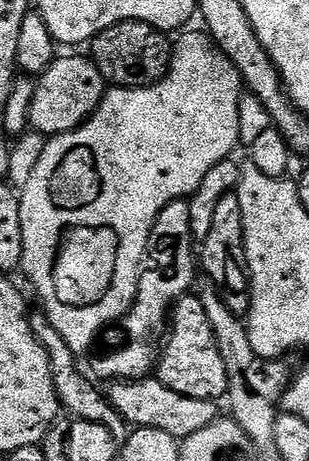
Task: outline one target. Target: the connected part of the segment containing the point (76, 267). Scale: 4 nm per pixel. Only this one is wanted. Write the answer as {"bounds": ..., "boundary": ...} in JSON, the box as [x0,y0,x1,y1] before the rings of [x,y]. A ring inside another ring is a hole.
{"bounds":[20,33,243,356],"boundary":[[[204,33],[185,34],[176,39],[173,48],[173,58],[169,62],[169,72],[153,86],[141,86],[138,90],[124,88],[106,89],[99,108],[90,118],[77,129],[50,137],[43,148],[43,156],[39,156],[39,164],[35,164],[35,172],[31,172],[31,180],[20,187],[21,223],[23,224],[23,260],[21,270],[29,277],[31,285],[37,289],[41,297],[43,313],[49,317],[49,323],[59,332],[71,348],[71,352],[78,356],[88,355],[94,349],[95,343],[110,326],[118,323],[133,307],[137,295],[137,285],[141,279],[145,249],[149,243],[149,233],[156,222],[159,212],[167,208],[167,204],[180,202],[192,198],[199,188],[203,176],[215,168],[215,164],[226,161],[233,149],[238,149],[241,137],[239,136],[239,104],[243,97],[243,83],[235,64],[227,60],[222,50],[217,49]]]}

